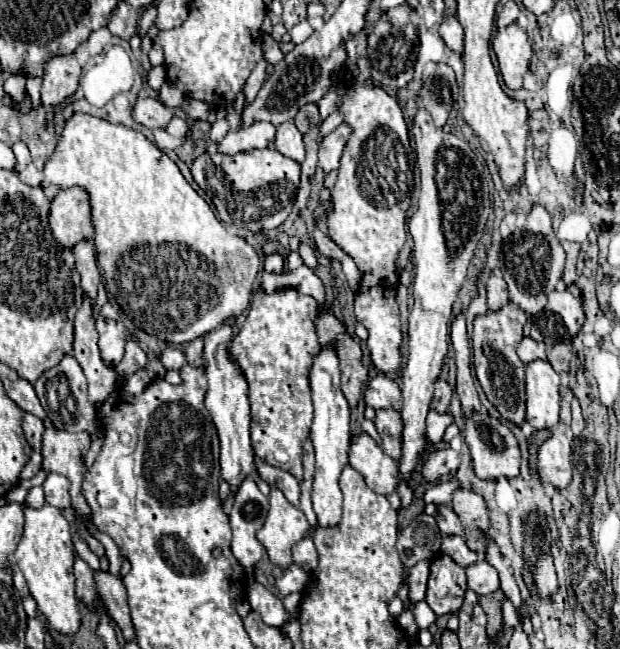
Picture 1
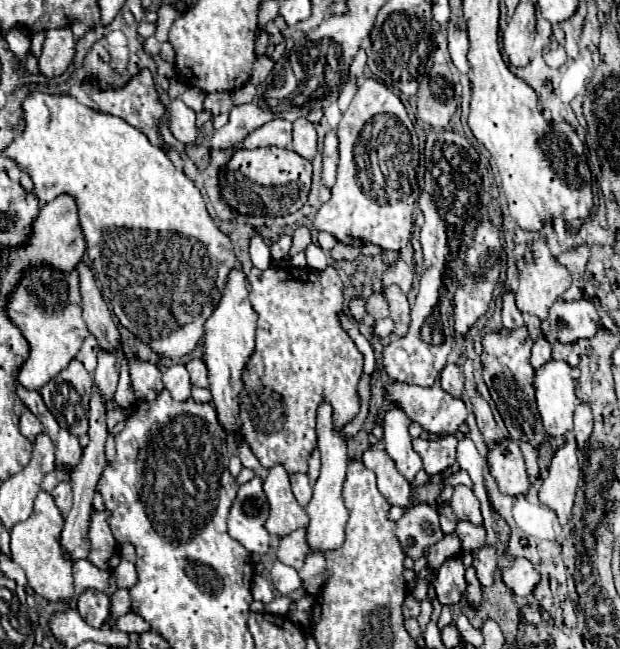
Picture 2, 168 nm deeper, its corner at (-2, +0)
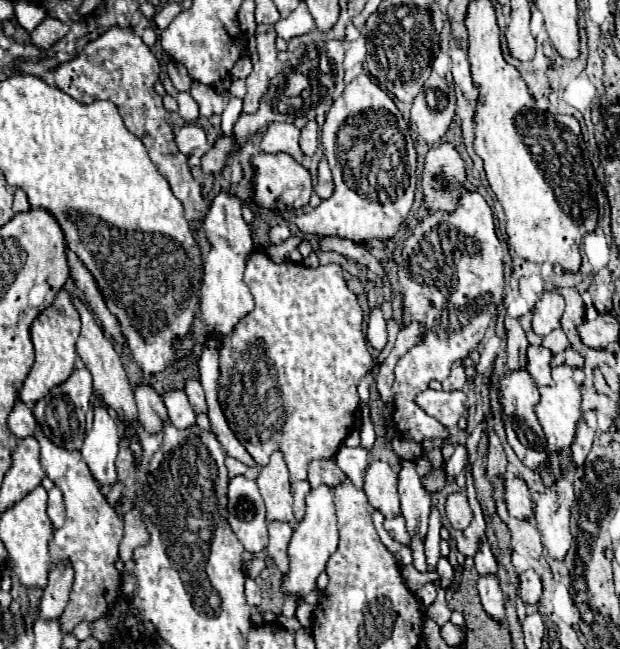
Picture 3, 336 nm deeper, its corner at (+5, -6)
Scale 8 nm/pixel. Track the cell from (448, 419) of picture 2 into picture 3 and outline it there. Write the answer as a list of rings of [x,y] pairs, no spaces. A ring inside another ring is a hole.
[[[426,390],[416,398],[418,406],[448,428],[454,428],[466,412],[466,394],[462,390]]]

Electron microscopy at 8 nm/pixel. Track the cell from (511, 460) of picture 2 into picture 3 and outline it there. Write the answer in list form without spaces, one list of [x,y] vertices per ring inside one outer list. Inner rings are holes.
[[[520,478],[504,480],[504,490],[508,512],[518,520],[528,520],[534,514],[534,500],[526,482]]]

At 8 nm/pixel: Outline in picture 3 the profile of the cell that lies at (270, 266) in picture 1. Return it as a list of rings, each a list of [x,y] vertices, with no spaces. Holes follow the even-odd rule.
[[[278,224],[270,228],[270,244],[280,244],[290,238],[290,228],[286,224]]]

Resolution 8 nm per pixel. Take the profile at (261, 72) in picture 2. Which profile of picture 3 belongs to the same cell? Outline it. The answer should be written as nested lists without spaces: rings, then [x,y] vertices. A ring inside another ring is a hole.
[[[264,32],[258,36],[258,62],[246,78],[246,96],[244,96],[244,114],[254,114],[258,110],[260,98],[270,88],[274,76],[280,74],[282,64],[276,58],[276,32]]]

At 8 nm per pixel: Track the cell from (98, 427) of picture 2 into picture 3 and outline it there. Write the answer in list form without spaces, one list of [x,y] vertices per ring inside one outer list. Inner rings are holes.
[[[62,562],[54,566],[48,574],[48,586],[44,588],[44,596],[38,606],[38,618],[56,620],[62,616],[64,606],[68,604],[68,594],[72,588],[72,566]]]

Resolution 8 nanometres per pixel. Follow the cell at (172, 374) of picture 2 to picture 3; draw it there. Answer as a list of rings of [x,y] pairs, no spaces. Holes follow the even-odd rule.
[[[170,390],[168,394],[164,394],[162,400],[168,408],[170,422],[178,430],[186,430],[186,428],[196,424],[196,414],[194,414],[194,410],[192,410],[192,406],[190,406],[190,402],[182,390]]]

